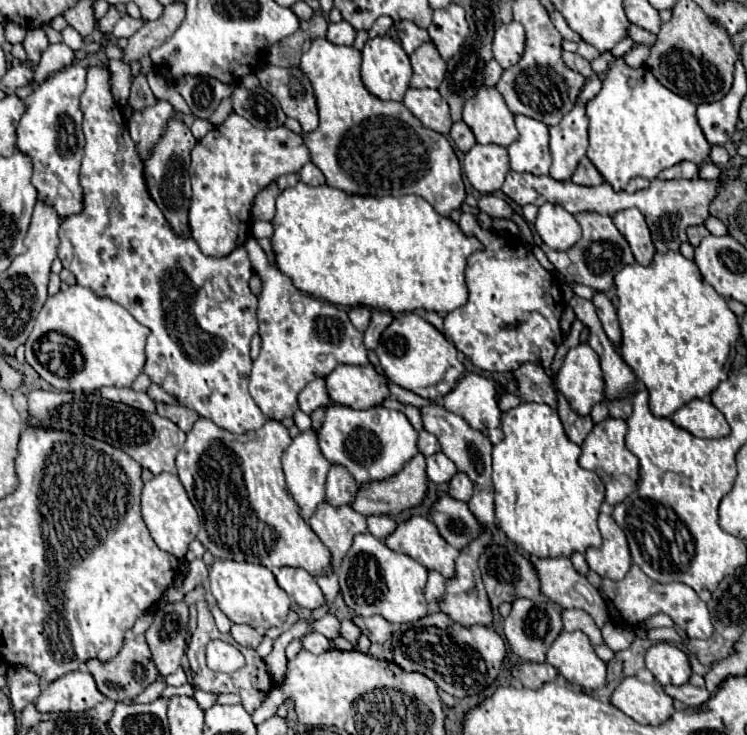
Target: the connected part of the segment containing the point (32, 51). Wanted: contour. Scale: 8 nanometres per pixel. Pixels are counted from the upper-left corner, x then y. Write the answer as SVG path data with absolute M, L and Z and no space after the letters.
M28 29L26 31L26 39L24 39L24 51L28 55L30 61L38 61L40 55L36 55L36 49L42 53L46 47L48 47L48 39L44 35L42 29Z

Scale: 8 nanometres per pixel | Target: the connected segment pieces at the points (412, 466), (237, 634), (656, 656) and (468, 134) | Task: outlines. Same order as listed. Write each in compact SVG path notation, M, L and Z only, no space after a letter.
M418 453L396 475L392 475L388 479L382 479L382 481L372 481L372 483L360 485L358 493L356 493L356 499L352 501L352 507L362 515L384 513L384 515L394 517L402 511L418 505L424 499L424 493L426 493L426 463L424 463L424 455Z
M232 625L230 635L236 639L236 643L240 643L244 647L252 647L252 649L256 649L264 639L256 629L252 629L248 625Z
M660 641L646 651L646 667L652 671L658 683L684 685L692 675L688 655L672 643Z
M456 121L456 123L452 125L452 129L450 129L450 137L454 139L456 147L458 147L462 153L470 151L470 147L476 145L474 133L470 131L470 127L468 127L464 121Z

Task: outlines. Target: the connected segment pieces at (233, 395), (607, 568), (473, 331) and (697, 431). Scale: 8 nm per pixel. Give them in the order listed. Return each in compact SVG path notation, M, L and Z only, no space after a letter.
M88 67L88 75L86 75L86 91L80 97L82 103L82 111L84 111L84 135L86 135L86 153L82 159L82 169L80 169L80 185L84 189L84 209L78 215L72 215L68 219L64 219L64 223L60 225L58 237L60 237L60 245L58 245L58 259L62 261L64 269L72 271L78 285L88 287L94 295L112 299L114 303L120 303L138 323L144 323L144 327L150 329L150 335L146 339L146 363L144 363L144 373L152 379L152 383L158 383L164 391L168 391L168 395L172 395L180 405L196 411L200 417L212 419L218 427L234 433L234 435L242 435L246 431L252 429L260 429L268 417L264 415L264 411L260 411L260 407L256 407L256 401L252 399L252 395L248 393L248 381L250 381L250 367L252 367L252 359L250 359L250 341L252 337L258 333L258 319L256 319L256 307L258 307L258 297L250 291L248 281L252 277L252 263L248 259L248 251L244 251L244 247L234 249L228 257L216 259L216 257L208 257L204 255L194 239L182 239L178 237L168 221L164 219L162 211L156 207L156 203L152 201L152 197L148 195L146 189L146 181L144 181L144 165L134 149L134 143L130 139L128 133L128 125L126 119L122 115L122 109L118 107L118 103L114 101L112 93L110 93L110 73L106 67Z
M608 511L600 513L598 527L602 533L602 549L590 547L586 551L586 561L592 571L596 571L604 579L624 579L624 575L630 571L632 559L628 551L628 541L624 531L616 525L612 515Z
M470 211L462 213L460 227L466 235L478 237L484 251L468 257L466 287L470 297L464 307L444 317L444 333L458 351L484 371L512 371L526 361L550 367L562 343L560 315L564 301L558 279L538 263L530 247L518 237L482 229Z
M692 399L672 415L672 421L696 437L720 439L730 435L728 421L710 399Z

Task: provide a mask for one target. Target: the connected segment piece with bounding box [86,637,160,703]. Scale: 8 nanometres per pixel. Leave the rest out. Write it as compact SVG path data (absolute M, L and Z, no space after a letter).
M126 639L124 641L124 647L120 649L120 653L112 659L112 661L98 661L98 659L90 659L86 661L92 677L96 679L96 685L98 689L112 701L124 701L128 703L130 699L138 697L150 683L154 683L160 673L156 671L156 665L152 663L152 655L148 651L148 645L146 641L140 641L140 639Z

